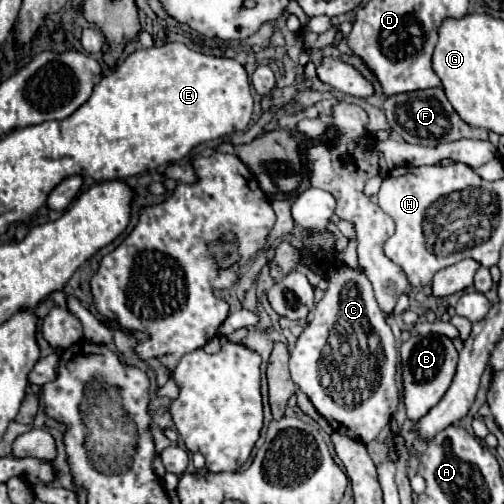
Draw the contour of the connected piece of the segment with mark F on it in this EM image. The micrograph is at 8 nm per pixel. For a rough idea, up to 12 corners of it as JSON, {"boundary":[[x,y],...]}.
{"boundary":[[442,87],[392,95],[388,123],[408,143],[488,139]]}

